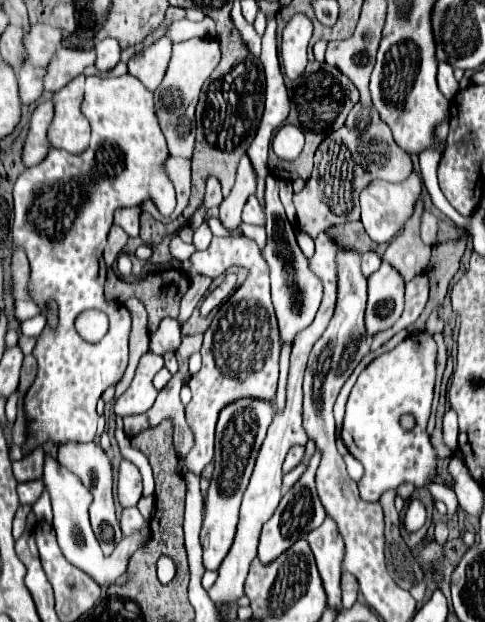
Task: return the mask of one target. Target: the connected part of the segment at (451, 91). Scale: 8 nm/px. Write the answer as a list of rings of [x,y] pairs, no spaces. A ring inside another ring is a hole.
[[[438,63],[438,87],[446,99],[454,99],[458,93],[458,81],[452,75],[452,67],[448,63]]]

